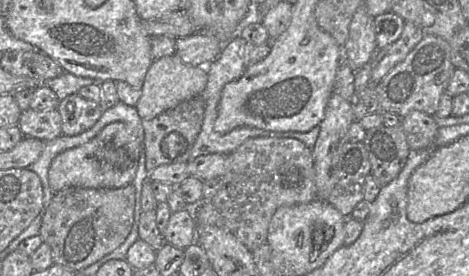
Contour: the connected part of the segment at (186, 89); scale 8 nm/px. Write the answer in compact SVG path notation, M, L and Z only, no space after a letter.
M177 55L156 59L150 65L141 89L136 110L142 120L152 119L181 102L201 95L207 85L207 67L183 63Z

